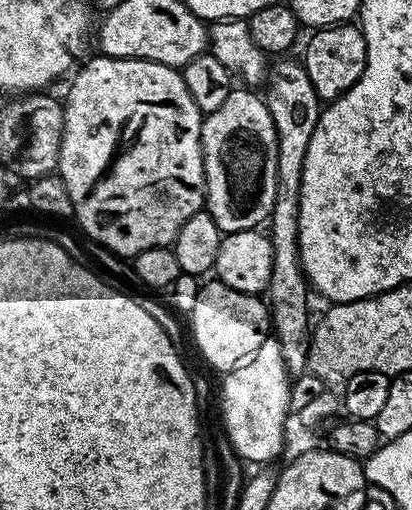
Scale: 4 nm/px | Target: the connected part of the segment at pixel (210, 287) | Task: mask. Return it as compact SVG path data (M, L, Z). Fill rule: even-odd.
M217 282L211 284L203 283L198 290L196 306L188 313L190 328L194 331L194 344L198 347L198 352L218 371L218 374L231 372L234 368L239 368L245 360L250 360L264 342L271 339L271 309L267 301L261 295L249 296L247 292L232 290L232 286L224 286Z

